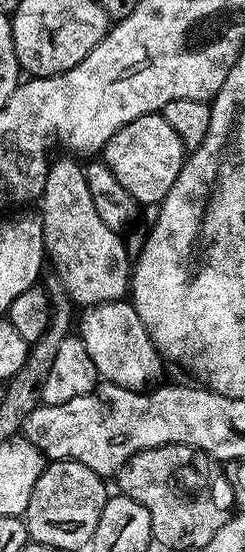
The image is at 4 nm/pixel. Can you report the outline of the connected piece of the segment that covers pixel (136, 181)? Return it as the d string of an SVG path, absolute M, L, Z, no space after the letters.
M159 112L130 118L104 139L104 148L105 166L115 176L115 180L119 180L119 184L123 184L123 188L135 196L138 204L161 203L165 194L171 192L187 157L185 146Z

